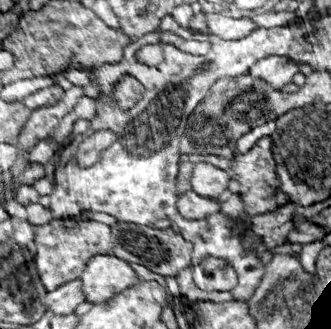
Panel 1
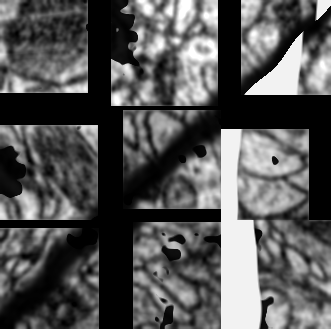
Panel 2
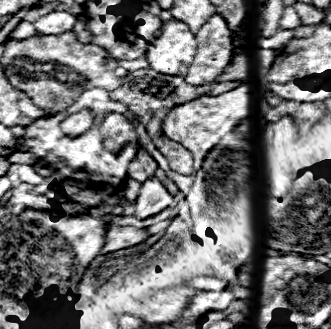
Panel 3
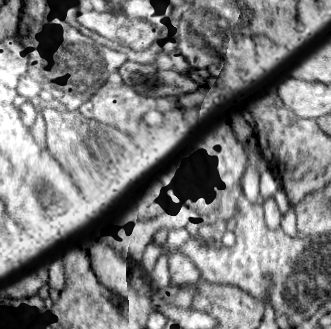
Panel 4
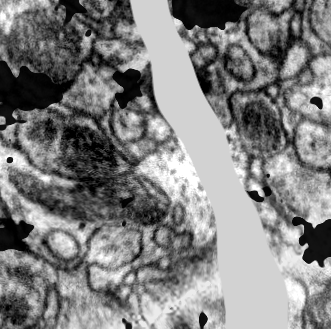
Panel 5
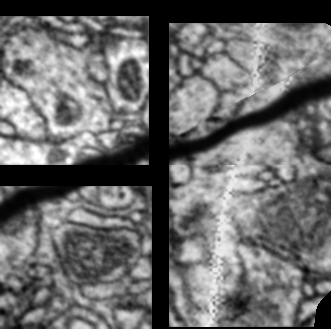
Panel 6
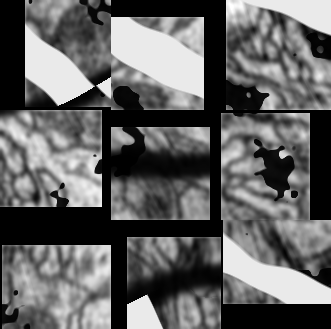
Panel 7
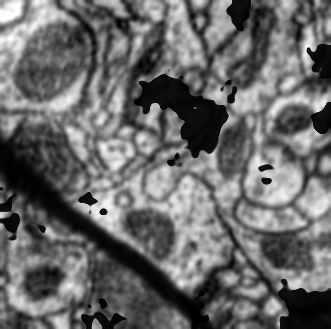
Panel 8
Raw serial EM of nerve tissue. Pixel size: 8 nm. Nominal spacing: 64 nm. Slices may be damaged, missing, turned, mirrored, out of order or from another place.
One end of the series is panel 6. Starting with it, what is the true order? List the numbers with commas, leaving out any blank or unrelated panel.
6, 8, 3, 2, 7, 1, 5, 4

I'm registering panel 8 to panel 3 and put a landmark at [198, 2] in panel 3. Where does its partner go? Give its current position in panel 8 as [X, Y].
[325, 202]

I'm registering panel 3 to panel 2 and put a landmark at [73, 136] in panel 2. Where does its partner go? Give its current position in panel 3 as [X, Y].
[113, 257]

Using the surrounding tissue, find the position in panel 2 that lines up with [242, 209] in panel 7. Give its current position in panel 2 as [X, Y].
[140, 294]

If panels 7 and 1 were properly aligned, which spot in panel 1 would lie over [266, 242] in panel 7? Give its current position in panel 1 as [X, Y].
[77, 209]

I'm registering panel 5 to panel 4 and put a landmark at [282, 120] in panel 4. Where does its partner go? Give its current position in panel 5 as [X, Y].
[298, 171]

